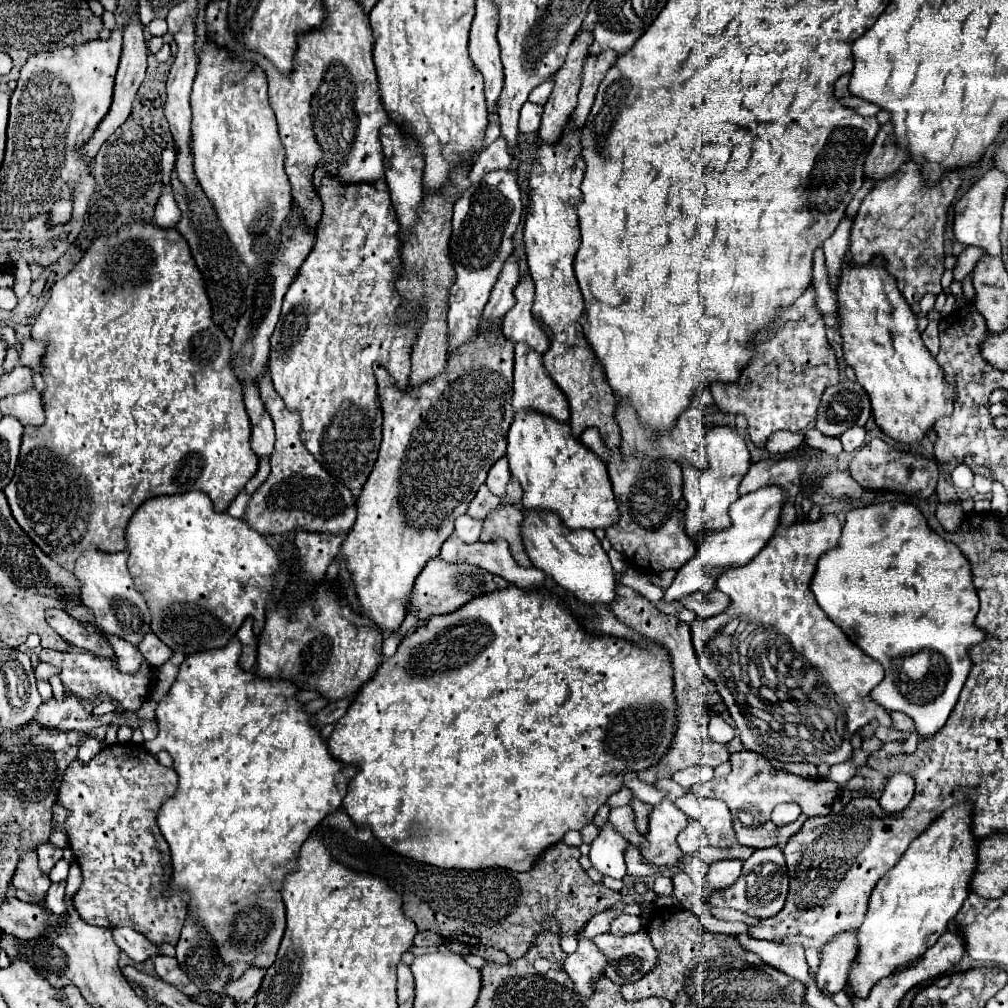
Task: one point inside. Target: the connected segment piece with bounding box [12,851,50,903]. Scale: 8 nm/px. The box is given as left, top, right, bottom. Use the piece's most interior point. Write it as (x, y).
(28, 877)

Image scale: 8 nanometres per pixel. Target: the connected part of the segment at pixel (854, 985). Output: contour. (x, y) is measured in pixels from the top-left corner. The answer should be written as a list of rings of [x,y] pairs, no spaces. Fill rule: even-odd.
[[[968,803],[950,807],[910,843],[902,859],[876,883],[864,923],[856,931],[858,953],[846,983],[850,999],[866,999],[882,977],[918,959],[958,915],[968,895],[970,871],[976,865],[976,839],[970,833],[970,815]]]

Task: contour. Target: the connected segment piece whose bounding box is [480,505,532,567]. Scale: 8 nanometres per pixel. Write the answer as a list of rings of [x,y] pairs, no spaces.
[[[510,505],[510,507],[498,507],[498,511],[492,511],[486,519],[484,519],[484,527],[480,533],[480,541],[482,543],[490,543],[494,539],[504,539],[510,545],[512,557],[516,559],[518,565],[522,567],[530,567],[530,559],[526,555],[524,543],[522,543],[522,521],[524,515],[518,507]]]

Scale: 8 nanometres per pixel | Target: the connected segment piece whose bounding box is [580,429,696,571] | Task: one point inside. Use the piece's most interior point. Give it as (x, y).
(647, 491)

